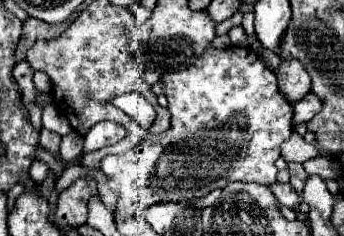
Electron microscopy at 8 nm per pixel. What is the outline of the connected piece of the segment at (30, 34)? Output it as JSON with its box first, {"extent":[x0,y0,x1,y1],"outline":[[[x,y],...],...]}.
{"extent":[16,18,72,62],"outline":[[[26,18],[24,20],[24,28],[22,28],[22,36],[18,42],[18,50],[16,50],[16,62],[20,62],[22,58],[26,58],[28,48],[36,42],[36,40],[52,40],[58,38],[68,26],[70,26],[72,18],[62,22],[62,24],[46,24],[42,20],[36,18]]]}

